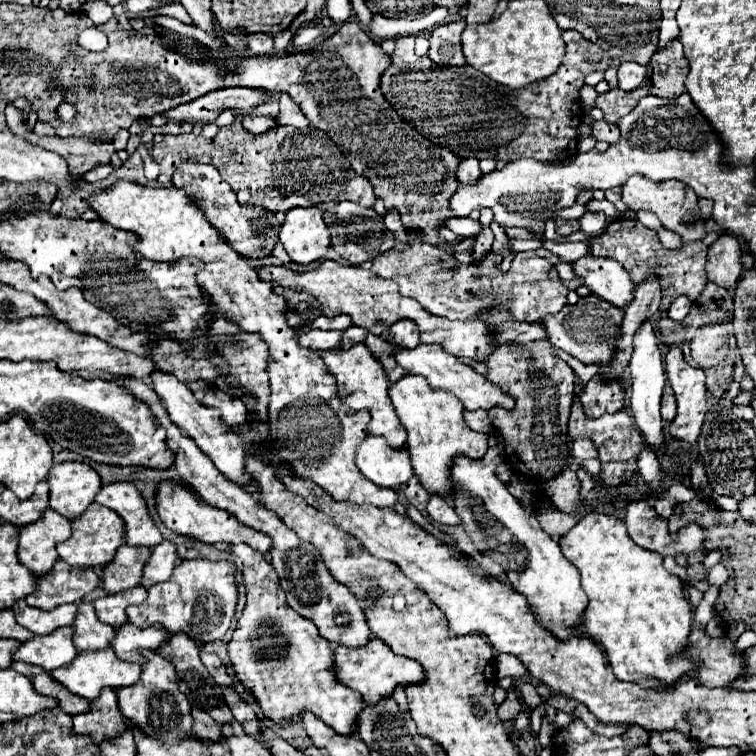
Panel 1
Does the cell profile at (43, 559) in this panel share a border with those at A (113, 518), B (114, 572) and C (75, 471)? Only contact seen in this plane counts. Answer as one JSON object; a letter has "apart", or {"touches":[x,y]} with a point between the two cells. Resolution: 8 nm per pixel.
{"A":{"touches":[64,540]},"B":"apart","C":{"touches":[59,513]}}

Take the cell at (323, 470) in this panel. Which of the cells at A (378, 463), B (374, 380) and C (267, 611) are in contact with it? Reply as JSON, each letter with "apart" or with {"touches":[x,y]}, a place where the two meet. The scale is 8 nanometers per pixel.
{"A":{"touches":[363,473]},"B":{"touches":[339,397]},"C":"apart"}

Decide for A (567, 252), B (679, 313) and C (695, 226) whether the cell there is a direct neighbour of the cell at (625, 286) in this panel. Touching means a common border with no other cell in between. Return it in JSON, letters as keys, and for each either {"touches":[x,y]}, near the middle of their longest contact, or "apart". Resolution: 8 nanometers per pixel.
{"A":{"touches":[579,257]},"B":"apart","C":"apart"}

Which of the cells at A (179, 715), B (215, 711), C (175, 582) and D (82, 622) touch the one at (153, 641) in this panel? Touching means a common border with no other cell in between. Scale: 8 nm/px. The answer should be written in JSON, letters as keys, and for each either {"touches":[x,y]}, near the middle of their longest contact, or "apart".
{"A":{"touches":[144,656]},"B":{"touches":[164,643]},"C":{"touches":[149,625]},"D":{"touches":[112,638]}}

